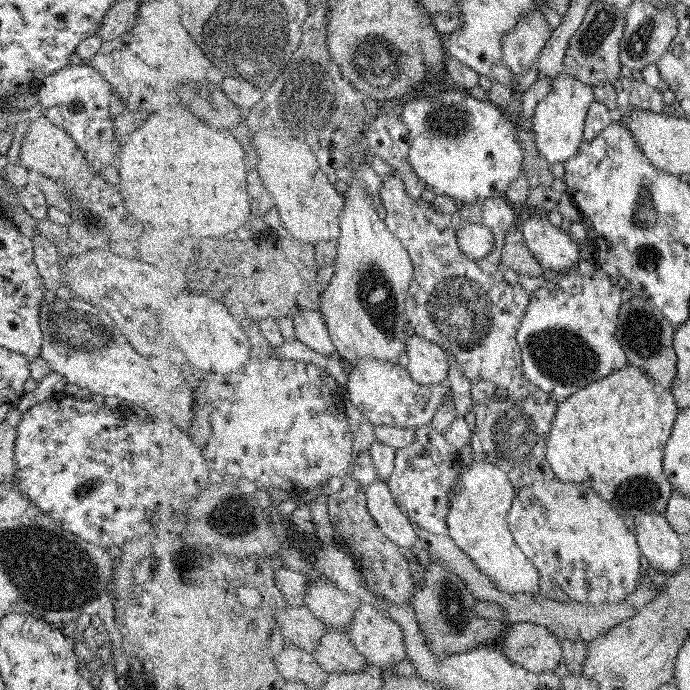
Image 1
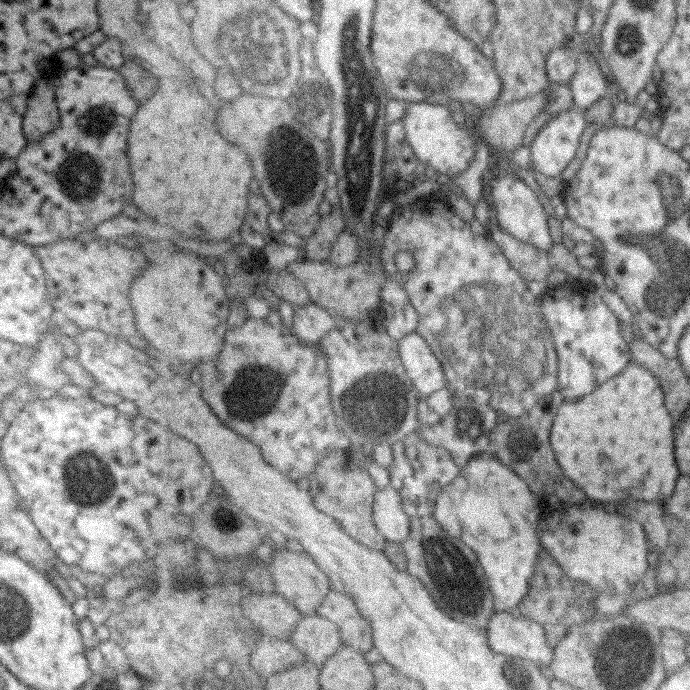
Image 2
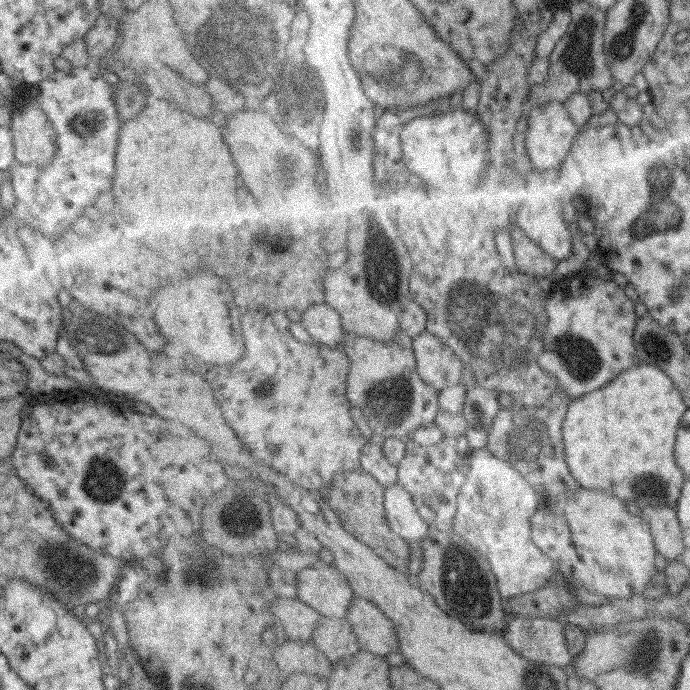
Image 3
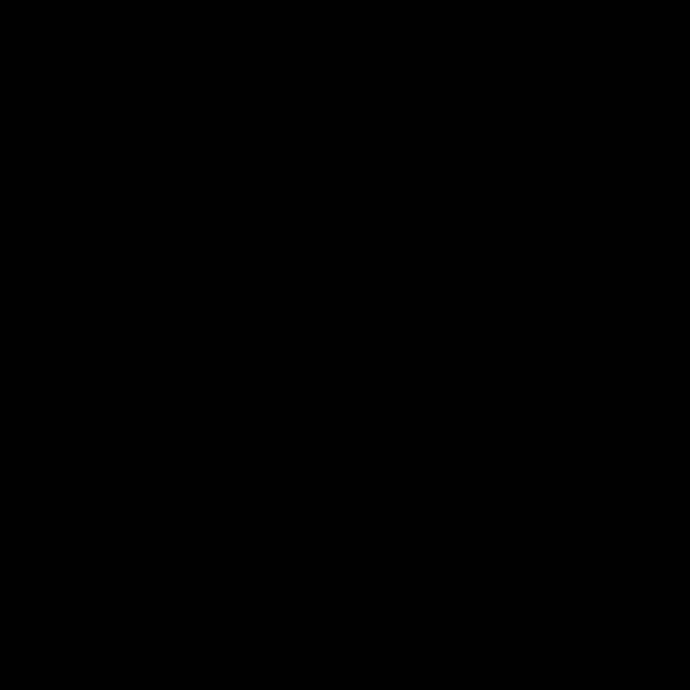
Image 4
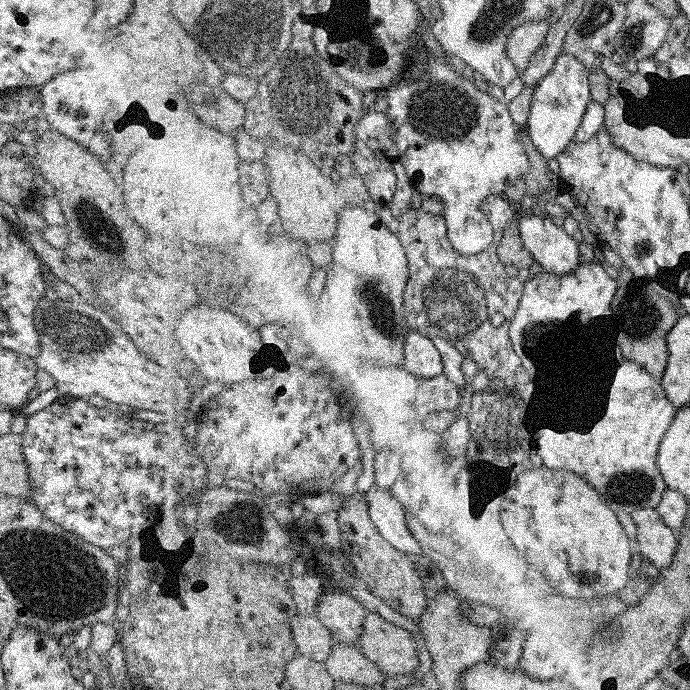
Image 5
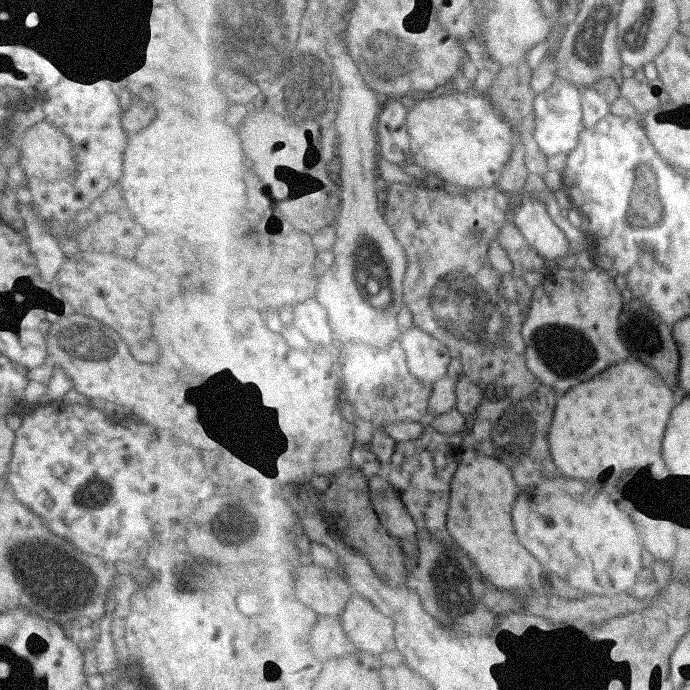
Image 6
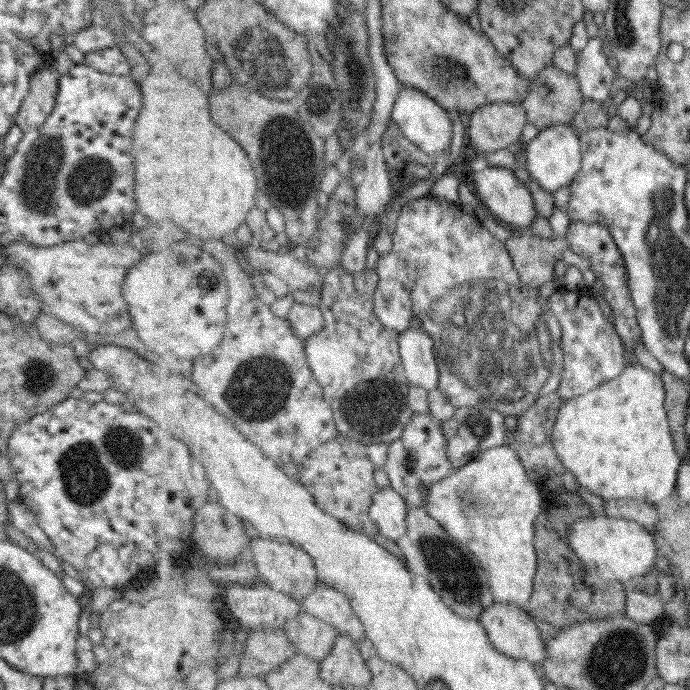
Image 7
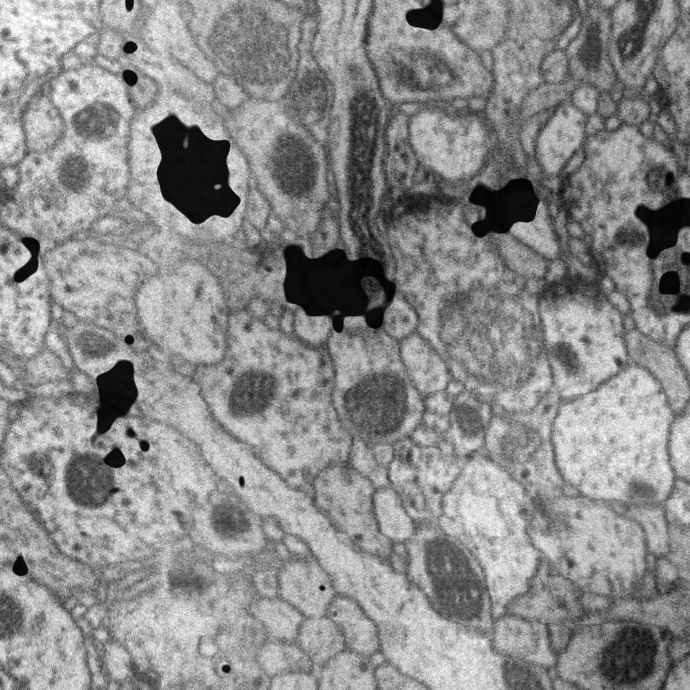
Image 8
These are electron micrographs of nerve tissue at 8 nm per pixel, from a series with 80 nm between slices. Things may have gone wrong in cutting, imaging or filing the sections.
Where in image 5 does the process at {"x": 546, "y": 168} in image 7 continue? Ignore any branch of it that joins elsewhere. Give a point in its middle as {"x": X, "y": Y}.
{"x": 563, "y": 98}

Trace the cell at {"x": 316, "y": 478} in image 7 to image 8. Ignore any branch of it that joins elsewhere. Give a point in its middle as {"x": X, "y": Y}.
{"x": 341, "y": 492}

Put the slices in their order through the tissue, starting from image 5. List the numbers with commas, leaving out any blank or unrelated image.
5, 1, 6, 3, 8, 2, 7

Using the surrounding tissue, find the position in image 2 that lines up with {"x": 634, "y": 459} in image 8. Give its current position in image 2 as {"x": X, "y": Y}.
{"x": 634, "y": 459}

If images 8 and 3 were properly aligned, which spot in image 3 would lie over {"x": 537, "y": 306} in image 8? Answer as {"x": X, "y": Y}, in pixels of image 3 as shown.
{"x": 548, "y": 304}

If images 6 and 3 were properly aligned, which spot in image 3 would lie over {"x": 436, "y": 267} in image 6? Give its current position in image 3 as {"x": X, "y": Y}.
{"x": 448, "y": 272}

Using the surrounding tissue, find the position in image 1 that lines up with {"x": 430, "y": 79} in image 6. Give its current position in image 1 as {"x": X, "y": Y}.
{"x": 431, "y": 86}

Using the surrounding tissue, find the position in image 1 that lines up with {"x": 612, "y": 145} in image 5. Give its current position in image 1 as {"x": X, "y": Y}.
{"x": 617, "y": 151}

